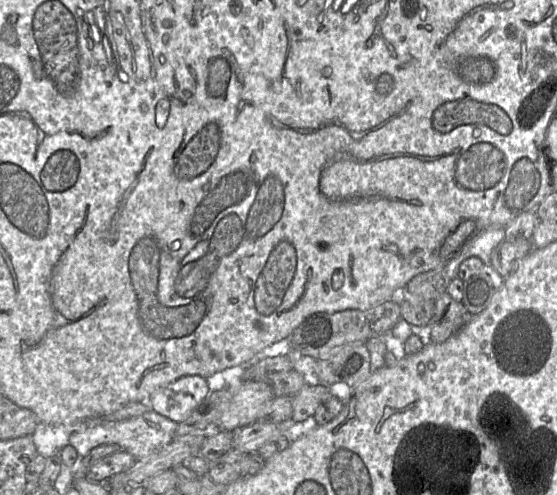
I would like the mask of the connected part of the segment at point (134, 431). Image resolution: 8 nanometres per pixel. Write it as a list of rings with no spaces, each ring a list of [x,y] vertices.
[[[149,410],[142,415],[121,421],[91,425],[84,430],[73,431],[69,436],[70,444],[76,449],[79,457],[85,457],[89,452],[102,444],[115,444],[132,454],[136,459],[143,459],[154,451],[168,445],[175,438],[178,423]]]

